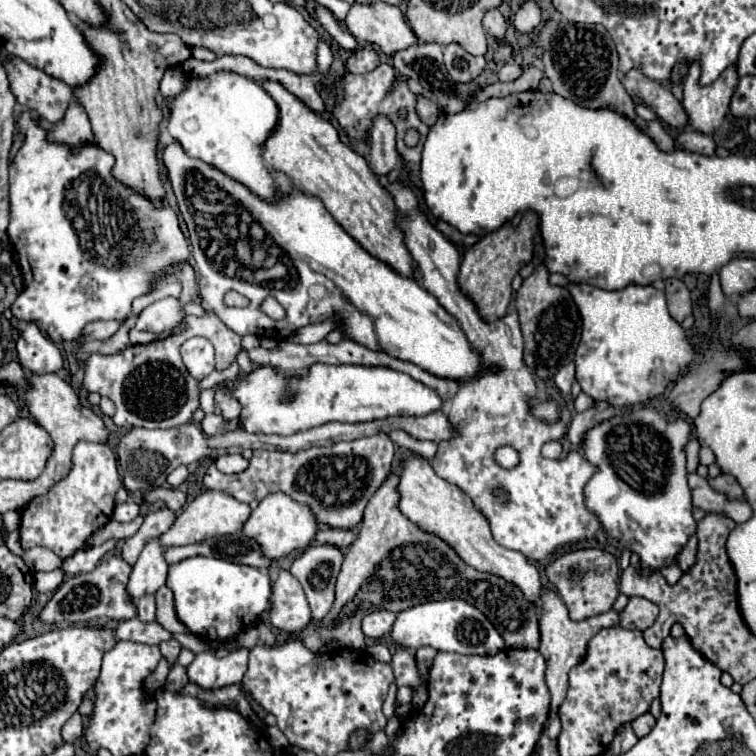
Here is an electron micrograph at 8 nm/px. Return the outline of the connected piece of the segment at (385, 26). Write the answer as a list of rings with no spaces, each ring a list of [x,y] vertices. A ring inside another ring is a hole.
[[[354,3],[348,11],[346,27],[358,41],[374,43],[388,55],[416,43],[402,9],[388,3]]]

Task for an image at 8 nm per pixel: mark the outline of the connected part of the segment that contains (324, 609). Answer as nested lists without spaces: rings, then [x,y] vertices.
[[[312,545],[302,557],[298,557],[290,573],[302,585],[310,611],[312,623],[320,625],[334,603],[334,583],[342,565],[342,551],[334,545]]]

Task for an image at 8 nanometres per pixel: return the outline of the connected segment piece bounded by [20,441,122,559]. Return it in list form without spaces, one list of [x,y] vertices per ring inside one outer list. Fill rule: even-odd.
[[[82,441],[74,447],[74,457],[72,457],[72,471],[52,487],[52,491],[46,493],[46,497],[34,497],[24,509],[22,509],[22,519],[20,519],[20,543],[24,549],[32,549],[34,545],[42,545],[52,549],[60,557],[70,557],[78,549],[86,545],[90,535],[98,531],[102,525],[106,525],[112,519],[114,513],[114,495],[122,487],[122,479],[118,473],[116,457],[112,449],[106,443],[88,443]]]

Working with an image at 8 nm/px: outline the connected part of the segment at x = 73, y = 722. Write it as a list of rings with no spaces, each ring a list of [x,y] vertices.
[[[74,713],[68,723],[62,727],[62,739],[66,743],[76,743],[84,735],[84,721],[80,713]]]

